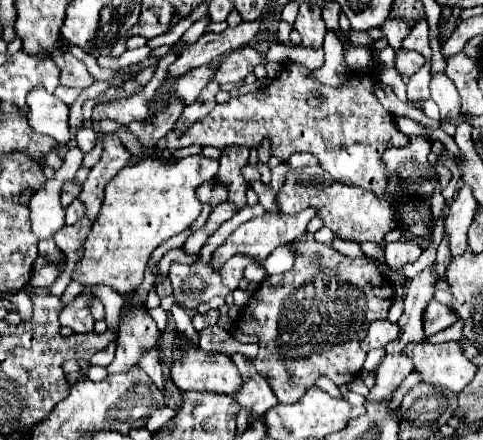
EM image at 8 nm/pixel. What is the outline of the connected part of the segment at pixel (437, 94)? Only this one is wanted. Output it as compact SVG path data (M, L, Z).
M446 73L432 75L430 93L436 105L440 107L442 119L456 119L460 115L460 95L454 81Z

